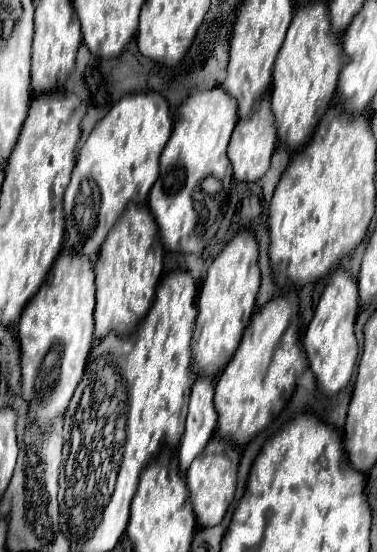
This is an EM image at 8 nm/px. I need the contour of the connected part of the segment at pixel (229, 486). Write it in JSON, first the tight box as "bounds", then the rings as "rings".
{"bounds":[187,436,239,528],"rings":[[[219,436],[211,438],[207,448],[193,460],[191,468],[187,470],[187,486],[189,486],[189,500],[193,504],[193,512],[197,516],[199,526],[203,528],[217,526],[223,520],[235,496],[237,466],[239,466],[239,450]]]}

